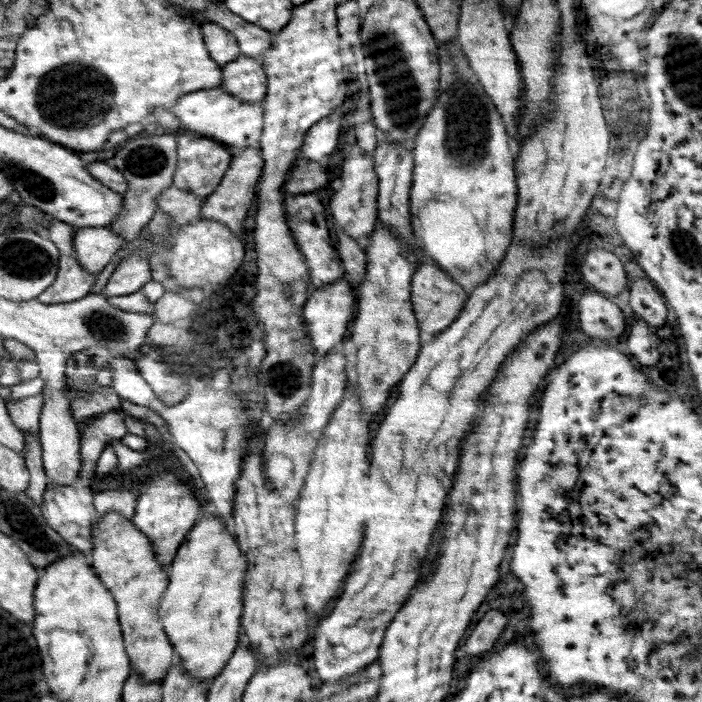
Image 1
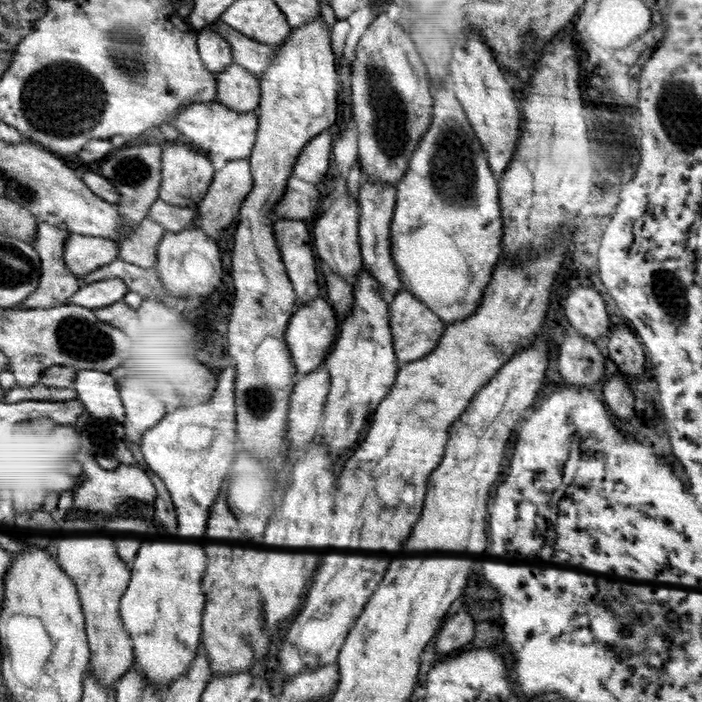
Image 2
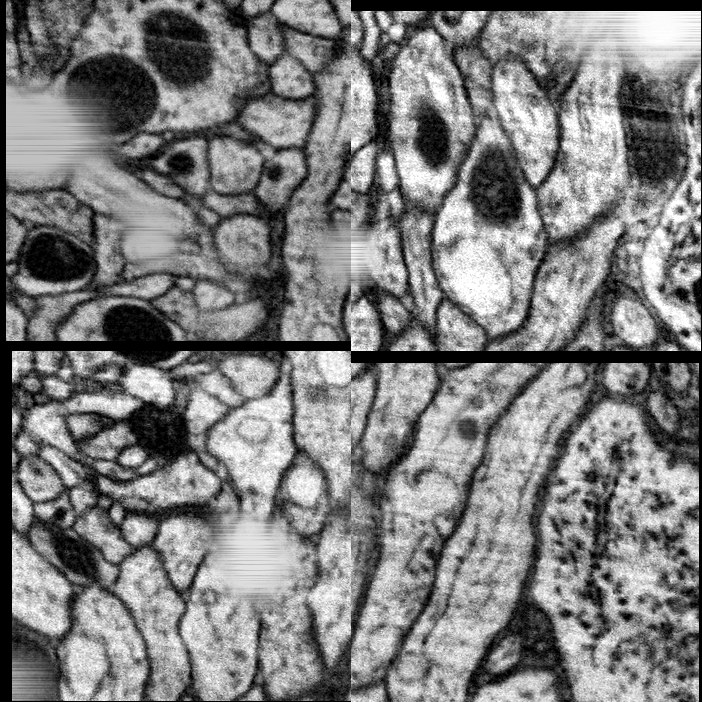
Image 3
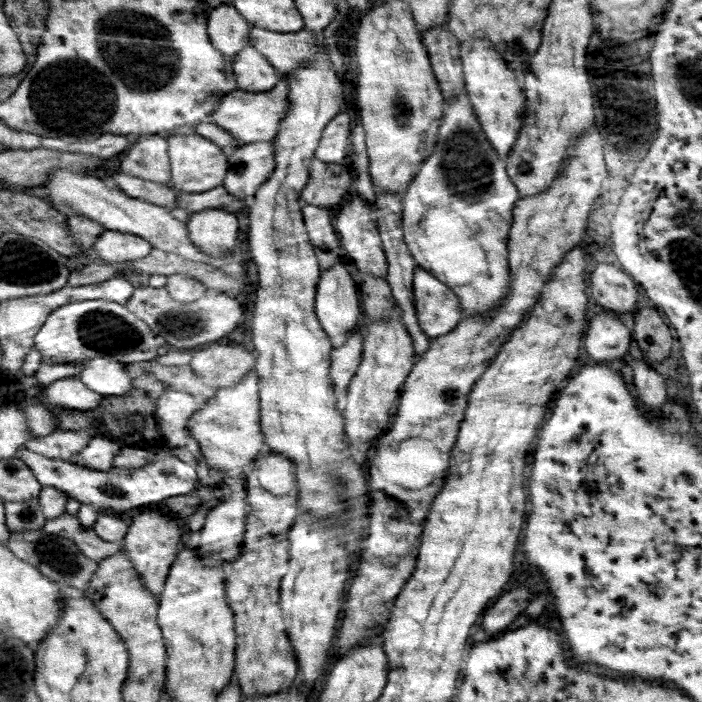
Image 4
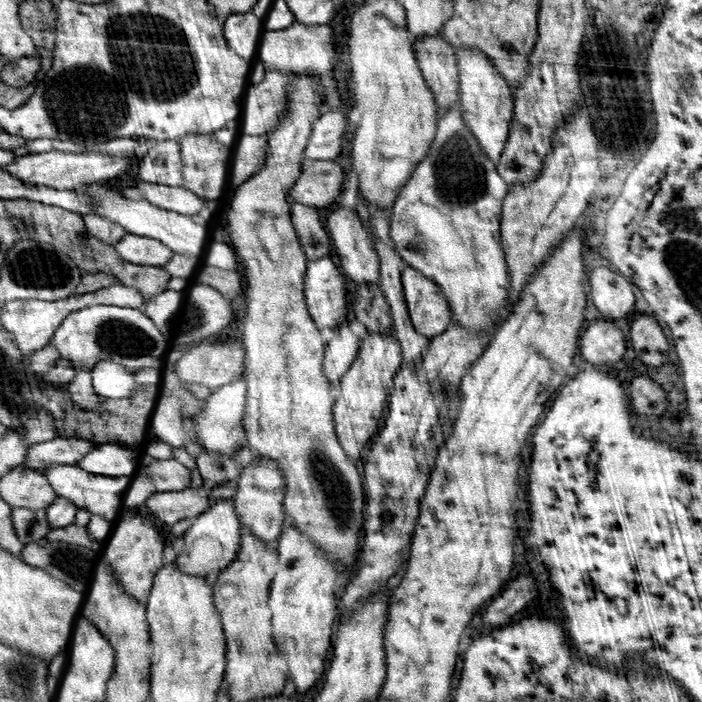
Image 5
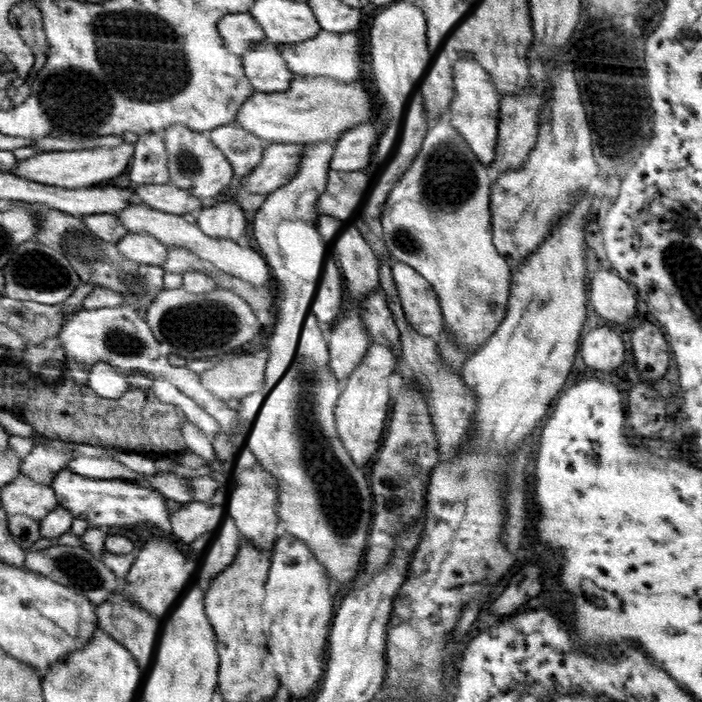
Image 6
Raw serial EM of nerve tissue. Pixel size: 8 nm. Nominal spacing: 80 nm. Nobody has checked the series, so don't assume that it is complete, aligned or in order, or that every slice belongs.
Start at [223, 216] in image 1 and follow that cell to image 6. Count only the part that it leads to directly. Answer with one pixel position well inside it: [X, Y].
[280, 162]

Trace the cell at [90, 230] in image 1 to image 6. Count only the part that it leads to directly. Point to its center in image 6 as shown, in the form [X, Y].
[137, 247]

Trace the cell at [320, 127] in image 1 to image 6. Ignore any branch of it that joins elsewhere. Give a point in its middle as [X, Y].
[352, 151]

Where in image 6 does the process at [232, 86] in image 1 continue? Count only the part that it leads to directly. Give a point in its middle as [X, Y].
[265, 68]

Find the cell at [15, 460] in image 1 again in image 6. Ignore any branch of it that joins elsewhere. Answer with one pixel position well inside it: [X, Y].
[24, 496]

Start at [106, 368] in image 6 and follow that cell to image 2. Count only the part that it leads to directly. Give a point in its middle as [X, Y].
[99, 391]

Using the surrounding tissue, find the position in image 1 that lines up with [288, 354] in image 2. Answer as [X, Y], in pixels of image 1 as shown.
[312, 331]

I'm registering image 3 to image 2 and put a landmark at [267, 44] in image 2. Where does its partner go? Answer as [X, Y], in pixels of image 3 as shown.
[315, 36]

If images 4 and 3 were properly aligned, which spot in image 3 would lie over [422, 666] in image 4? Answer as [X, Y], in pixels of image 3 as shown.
[428, 699]

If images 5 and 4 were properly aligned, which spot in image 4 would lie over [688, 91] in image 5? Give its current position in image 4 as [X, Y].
[693, 92]

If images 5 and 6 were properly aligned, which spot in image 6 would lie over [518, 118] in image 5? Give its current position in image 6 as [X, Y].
[512, 114]

